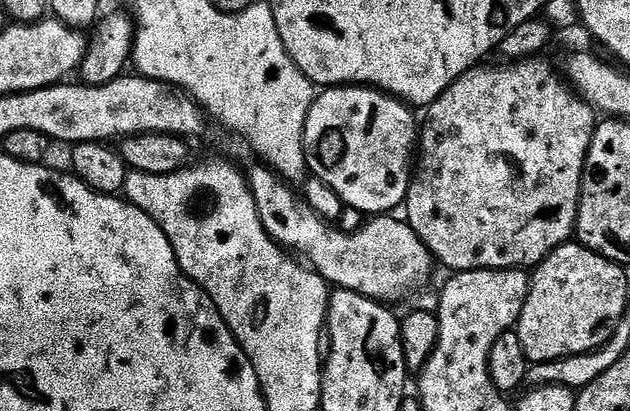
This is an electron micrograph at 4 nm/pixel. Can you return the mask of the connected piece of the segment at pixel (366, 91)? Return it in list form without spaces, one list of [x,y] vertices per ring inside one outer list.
[[[331,86],[326,90],[320,91],[316,95],[315,101],[311,104],[311,109],[305,122],[305,134],[303,135],[303,144],[306,146],[306,162],[308,171],[318,180],[325,182],[331,189],[337,193],[343,204],[349,209],[365,214],[364,216],[386,215],[396,211],[397,206],[402,207],[408,194],[408,186],[413,179],[413,159],[417,150],[419,140],[419,128],[417,120],[410,107],[401,100],[380,92],[370,86]]]

